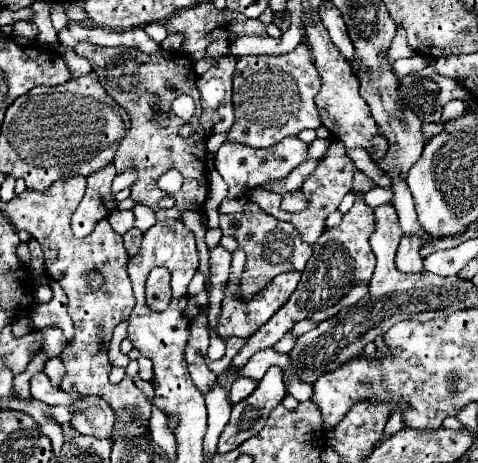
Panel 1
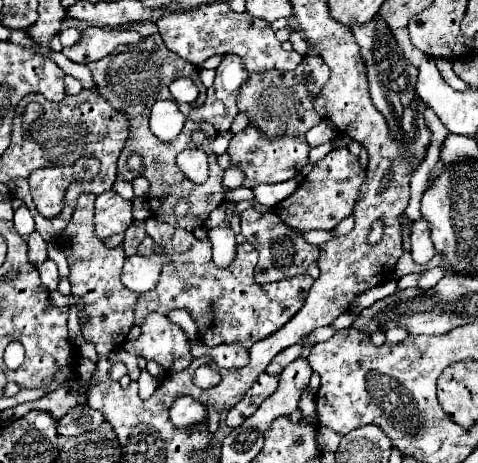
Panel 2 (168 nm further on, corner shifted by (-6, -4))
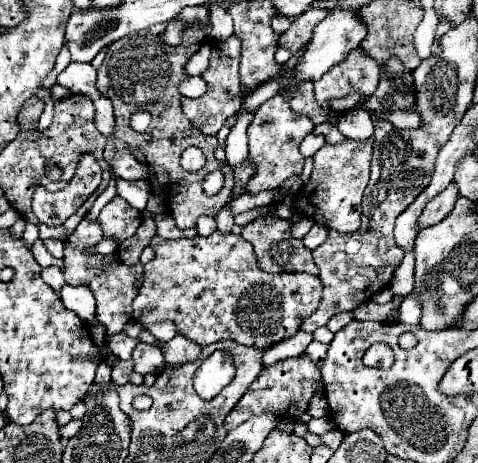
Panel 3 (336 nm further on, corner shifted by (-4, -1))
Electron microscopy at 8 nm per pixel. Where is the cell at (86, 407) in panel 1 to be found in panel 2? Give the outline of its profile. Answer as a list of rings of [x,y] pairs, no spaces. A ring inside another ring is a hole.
[[[76,405],[58,421],[58,433],[72,437],[98,429],[102,423],[104,423],[104,415],[100,411],[88,405]]]

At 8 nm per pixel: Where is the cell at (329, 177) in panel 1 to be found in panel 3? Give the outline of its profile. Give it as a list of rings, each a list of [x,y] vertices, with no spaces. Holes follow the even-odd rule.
[[[374,138],[346,140],[336,146],[324,144],[314,154],[312,178],[298,194],[296,208],[326,228],[334,228],[340,232],[356,232],[360,228],[362,192],[364,192],[364,188],[368,184],[368,176],[370,176],[372,144],[374,144]]]

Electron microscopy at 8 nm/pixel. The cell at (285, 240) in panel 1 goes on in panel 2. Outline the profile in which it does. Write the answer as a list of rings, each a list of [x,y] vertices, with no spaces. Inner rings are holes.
[[[248,207],[246,211],[242,211],[242,231],[240,233],[246,237],[248,243],[254,245],[254,249],[260,255],[258,267],[254,271],[258,285],[282,281],[282,279],[296,277],[296,275],[302,275],[302,273],[310,275],[312,279],[316,279],[320,275],[318,263],[316,263],[318,255],[320,255],[320,247],[310,245],[300,231],[286,227],[274,211],[258,213],[254,207]]]

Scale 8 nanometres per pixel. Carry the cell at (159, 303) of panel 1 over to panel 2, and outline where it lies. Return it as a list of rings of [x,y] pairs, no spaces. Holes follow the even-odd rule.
[[[154,217],[146,219],[146,233],[156,243],[164,243],[164,249],[172,255],[172,263],[164,265],[156,289],[140,295],[140,303],[136,305],[136,325],[144,321],[148,311],[166,315],[174,309],[188,309],[200,325],[200,339],[204,345],[214,347],[222,343],[240,343],[248,349],[288,323],[304,305],[308,289],[314,283],[312,277],[298,275],[260,287],[254,281],[258,253],[250,243],[238,245],[236,263],[232,263],[228,271],[220,271],[218,267],[212,267],[212,249],[208,239],[198,241],[192,233],[160,223]]]

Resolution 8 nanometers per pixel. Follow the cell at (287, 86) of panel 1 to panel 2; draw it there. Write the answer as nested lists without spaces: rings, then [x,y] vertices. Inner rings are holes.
[[[304,55],[302,63],[294,71],[264,71],[250,73],[238,95],[240,113],[248,115],[250,125],[254,125],[266,139],[276,139],[280,135],[300,137],[322,121],[314,111],[314,99],[322,91],[330,77],[330,69],[322,57]]]

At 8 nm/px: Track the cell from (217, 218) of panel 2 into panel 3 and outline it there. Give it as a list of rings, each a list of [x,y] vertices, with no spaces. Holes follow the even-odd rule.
[[[202,216],[202,218],[198,218],[198,222],[196,222],[196,230],[198,230],[198,236],[210,236],[210,234],[216,230],[214,218],[210,218],[210,216]]]

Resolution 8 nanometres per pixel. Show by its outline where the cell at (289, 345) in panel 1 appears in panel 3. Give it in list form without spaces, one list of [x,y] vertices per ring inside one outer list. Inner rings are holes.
[[[344,312],[344,314],[336,314],[326,326],[330,328],[330,332],[338,332],[342,330],[346,324],[350,324],[354,320],[354,314],[352,312]]]

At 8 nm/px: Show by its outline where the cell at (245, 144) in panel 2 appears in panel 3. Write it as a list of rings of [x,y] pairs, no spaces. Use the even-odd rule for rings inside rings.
[[[274,96],[268,102],[264,102],[248,128],[248,146],[250,156],[254,164],[258,164],[258,172],[250,180],[250,188],[246,188],[250,194],[258,194],[264,190],[278,188],[284,180],[290,176],[298,176],[304,168],[304,158],[298,150],[300,142],[314,130],[314,122],[308,116],[296,114],[290,104],[284,100],[284,96]]]

